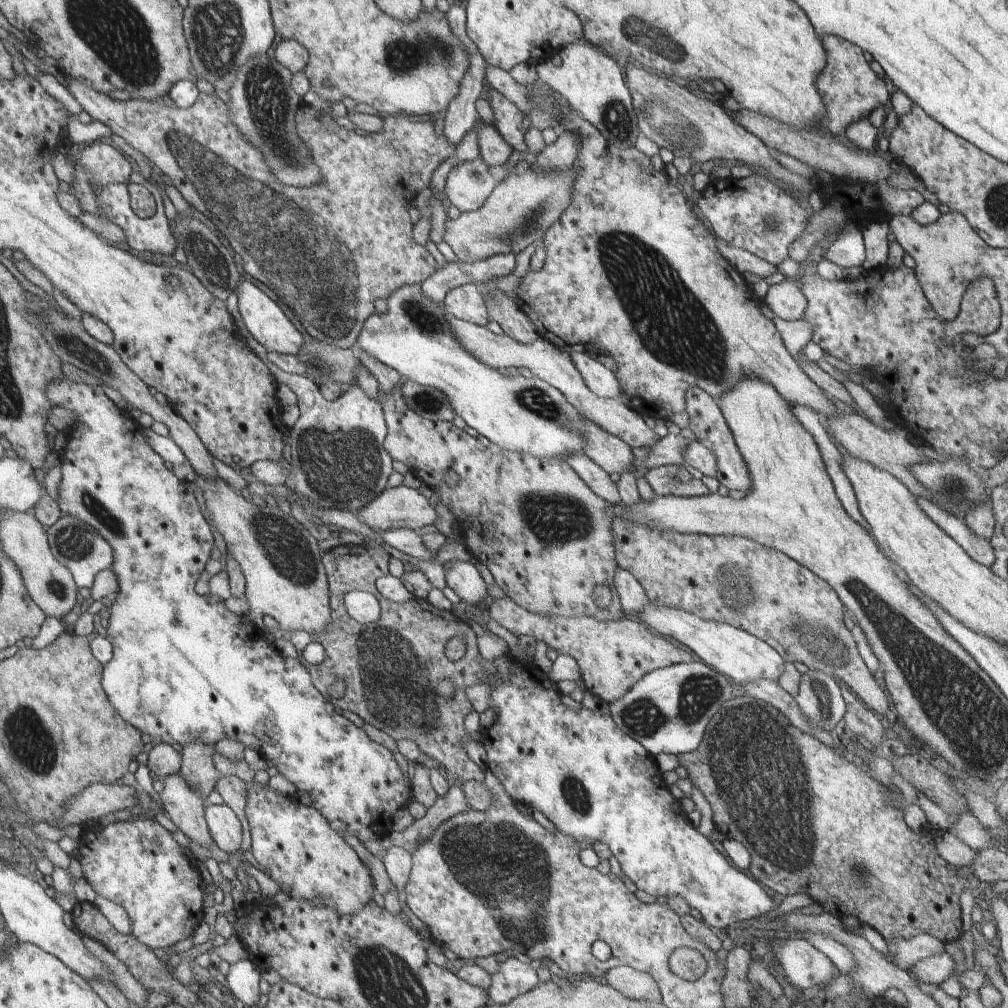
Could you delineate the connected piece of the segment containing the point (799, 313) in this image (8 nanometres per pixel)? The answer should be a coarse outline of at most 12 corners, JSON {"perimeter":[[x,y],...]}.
{"perimeter":[[798,283],[770,285],[764,302],[785,321],[802,319],[807,305]]}

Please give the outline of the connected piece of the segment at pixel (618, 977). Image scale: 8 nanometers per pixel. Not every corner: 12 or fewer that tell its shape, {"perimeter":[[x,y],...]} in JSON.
{"perimeter":[[611,968],[603,982],[629,999],[662,1002],[650,973]]}

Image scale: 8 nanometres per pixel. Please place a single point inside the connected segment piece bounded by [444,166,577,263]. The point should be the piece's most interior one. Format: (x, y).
(520, 210)

